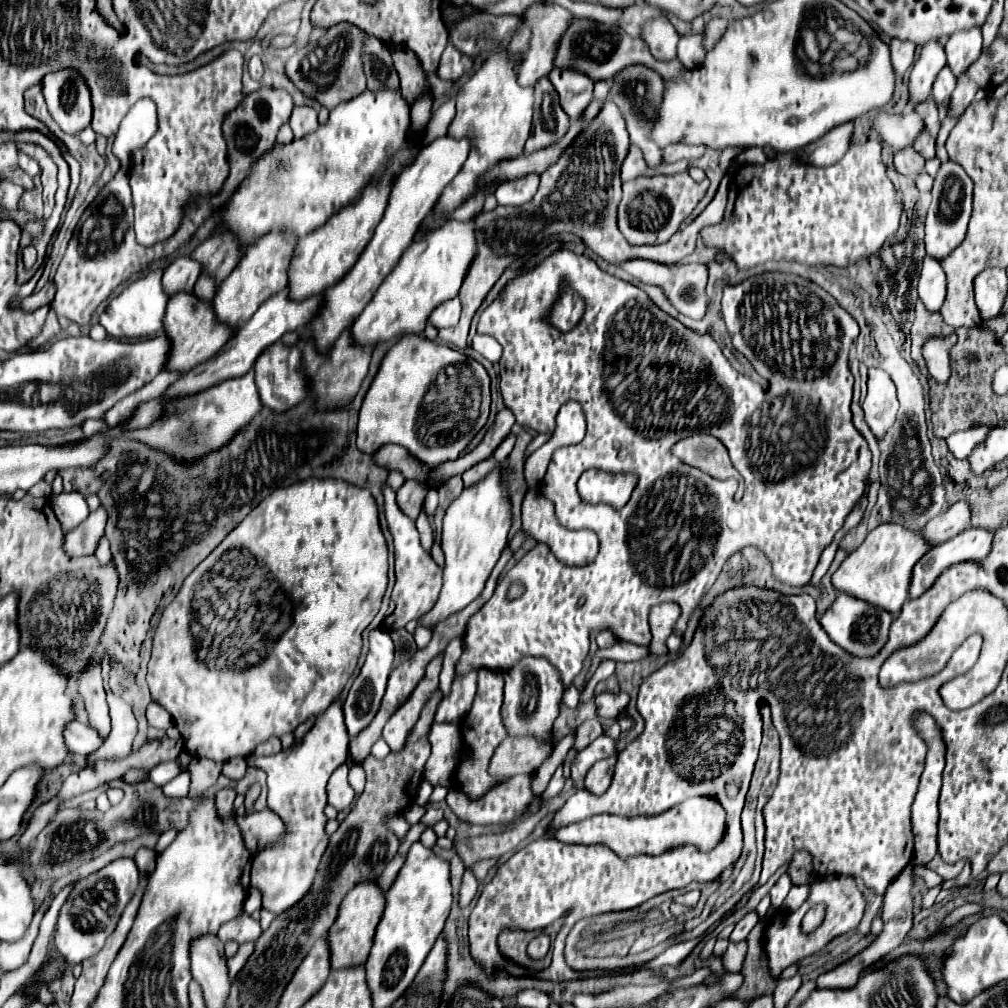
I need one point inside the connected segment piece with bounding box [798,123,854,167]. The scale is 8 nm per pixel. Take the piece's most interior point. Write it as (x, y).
(832, 147)

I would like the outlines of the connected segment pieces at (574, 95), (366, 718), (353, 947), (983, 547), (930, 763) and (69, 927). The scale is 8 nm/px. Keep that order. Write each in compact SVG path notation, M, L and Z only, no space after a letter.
M552 69L548 77L560 95L562 109L568 113L572 121L578 119L586 109L586 105L592 101L594 81L582 75L580 71L566 71L566 69Z
M374 629L370 633L370 651L366 655L366 661L358 673L358 677L352 683L352 689L346 697L344 703L344 717L346 717L346 727L348 727L348 735L356 737L364 727L370 725L370 721L374 719L374 715L380 709L380 701L384 697L386 691L386 683L388 683L388 675L392 671L392 661L394 661L394 643L390 639L390 635L382 629Z
M358 883L350 895L344 897L338 919L334 921L334 927L330 927L326 935L326 943L330 949L330 965L334 969L348 969L348 967L360 967L366 963L368 953L372 949L372 939L374 939L374 929L380 921L384 909L384 893L376 883Z
M966 529L960 535L952 537L946 543L930 547L930 551L914 565L912 571L912 581L910 581L910 599L920 597L924 591L928 591L938 575L958 563L958 561L968 561L976 559L982 561L992 543L992 533L986 529Z
M920 711L914 715L914 727L922 735L928 753L926 753L924 771L920 777L918 793L911 806L911 824L914 834L914 863L930 863L932 857L938 853L937 833L938 833L938 793L940 793L940 783L942 783L942 769L944 769L944 741L942 741L942 731L934 723L934 717L926 715L926 711Z
M66 905L62 907L56 925L56 949L70 965L82 963L104 947L104 941L112 929L114 927L106 927L102 931L82 931L72 917L70 905Z

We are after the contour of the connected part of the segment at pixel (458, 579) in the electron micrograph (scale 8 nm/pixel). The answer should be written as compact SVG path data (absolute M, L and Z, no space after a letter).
M494 469L486 479L480 483L466 487L460 497L448 507L444 515L444 529L442 529L442 551L446 555L444 565L444 585L436 605L426 613L406 624L405 629L414 633L417 627L436 627L442 619L462 611L468 603L472 603L484 589L506 541L510 531L510 499L506 487L500 481L500 469Z

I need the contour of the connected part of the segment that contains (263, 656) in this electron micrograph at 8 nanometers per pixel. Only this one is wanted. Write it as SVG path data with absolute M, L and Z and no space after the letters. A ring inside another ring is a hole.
M314 477L314 479L306 479L306 483L278 487L278 491L274 491L274 495L270 495L262 503L258 503L258 507L254 507L250 511L250 515L234 531L230 531L230 535L226 535L226 539L184 579L178 595L164 609L160 623L156 627L154 645L152 645L152 659L148 663L148 685L150 685L152 699L156 703L160 703L172 715L174 727L182 735L186 751L192 757L206 757L206 759L220 761L220 763L234 759L234 757L248 757L254 753L254 749L260 743L268 741L270 737L274 737L274 735L282 737L286 733L292 733L310 715L320 715L322 711L326 711L330 707L330 703L334 703L334 699L342 693L344 685L348 683L350 675L354 673L354 669L358 665L358 657L360 657L360 649L362 649L362 631L370 625L370 621L374 619L374 615L380 609L380 601L382 601L386 585L388 585L386 573L388 573L386 539L382 535L380 521L378 521L376 499L370 495L368 489L358 487L354 483L348 483L348 481L342 481L342 479ZM240 639L244 645L248 645L248 647L242 647L242 651L244 649L248 651L248 653L246 651L242 653L244 657L238 655Z

